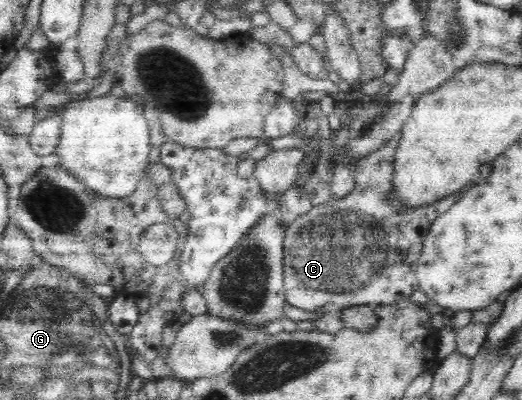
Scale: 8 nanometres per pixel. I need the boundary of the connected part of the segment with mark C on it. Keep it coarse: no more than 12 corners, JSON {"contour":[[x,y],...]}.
{"contour":[[401,133],[356,187],[287,219],[285,302],[335,314],[410,299],[432,224],[470,186],[392,207]]}

